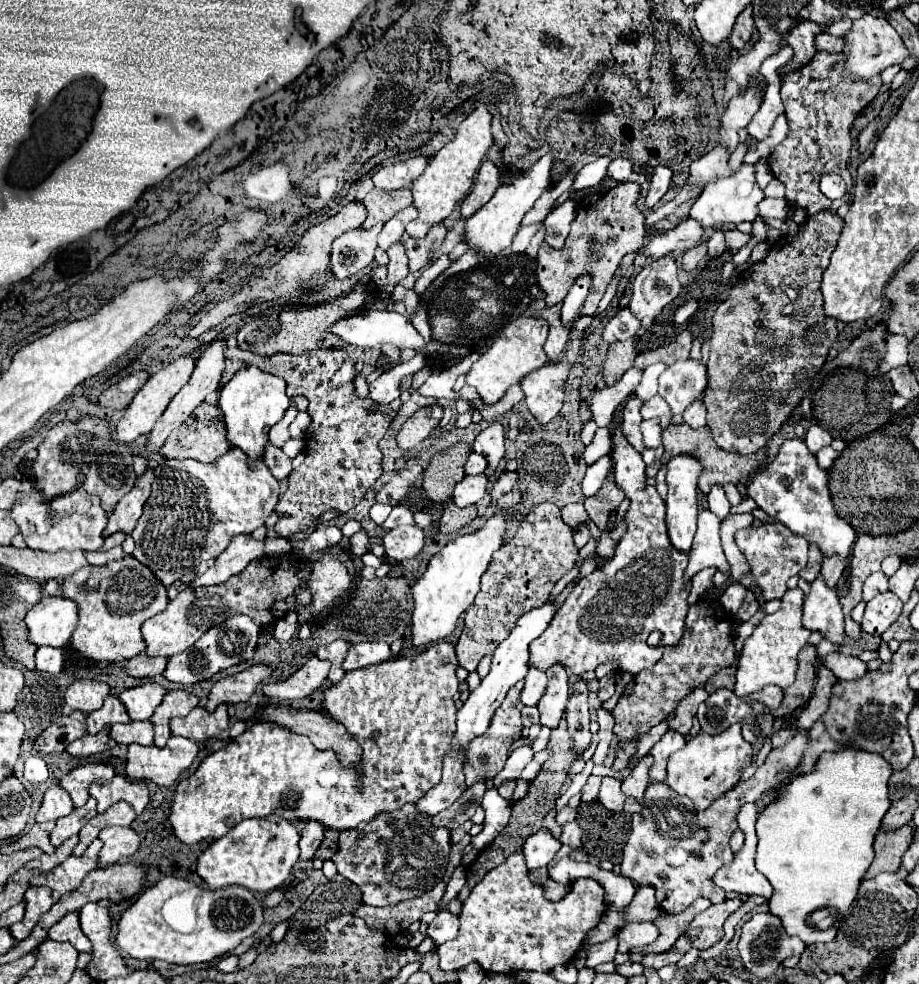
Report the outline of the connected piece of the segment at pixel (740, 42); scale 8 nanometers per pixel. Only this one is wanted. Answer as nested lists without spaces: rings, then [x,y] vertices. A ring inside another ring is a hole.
[[[747,6],[743,12],[741,12],[741,16],[737,18],[737,24],[735,24],[735,28],[733,28],[733,32],[731,32],[731,36],[729,36],[729,40],[731,40],[731,48],[733,50],[741,50],[747,42],[749,42],[749,38],[751,38],[751,34],[753,34],[753,16],[751,16],[751,6]]]

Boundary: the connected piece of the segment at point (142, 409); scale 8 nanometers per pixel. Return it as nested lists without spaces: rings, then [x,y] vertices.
[[[185,354],[185,356],[179,356],[177,360],[169,362],[169,364],[167,364],[163,370],[159,370],[157,374],[153,374],[153,376],[147,380],[147,384],[137,392],[137,396],[131,400],[125,416],[119,420],[119,424],[117,424],[117,438],[119,438],[121,442],[127,442],[127,444],[129,444],[129,442],[137,440],[139,436],[149,434],[149,430],[153,430],[157,418],[161,418],[161,414],[165,412],[165,408],[169,406],[169,402],[173,400],[173,396],[189,382],[193,368],[195,368],[195,358],[193,358],[193,354]]]

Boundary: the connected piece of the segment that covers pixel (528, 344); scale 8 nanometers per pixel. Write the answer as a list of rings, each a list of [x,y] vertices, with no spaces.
[[[517,318],[511,322],[501,336],[493,342],[493,346],[471,366],[467,372],[467,384],[473,386],[485,404],[493,404],[503,398],[503,394],[513,386],[519,384],[521,378],[541,366],[547,364],[547,354],[543,344],[547,340],[549,324],[541,318]]]

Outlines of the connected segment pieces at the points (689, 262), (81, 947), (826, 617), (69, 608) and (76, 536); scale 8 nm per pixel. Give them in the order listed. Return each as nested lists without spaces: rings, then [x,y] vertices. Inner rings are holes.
[[[703,240],[699,246],[695,246],[695,248],[691,248],[691,250],[687,250],[687,252],[683,254],[681,268],[687,270],[687,272],[691,272],[691,270],[697,268],[697,264],[699,264],[705,256],[707,256],[707,242]]]
[[[71,912],[71,914],[63,916],[49,930],[49,938],[59,940],[59,942],[71,942],[77,952],[91,952],[91,942],[89,942],[89,938],[83,934],[83,930],[79,926],[79,914],[77,912]]]
[[[821,576],[811,584],[811,592],[803,604],[803,626],[819,630],[831,642],[843,640],[843,608],[835,588],[829,588]]]
[[[45,596],[27,612],[25,622],[33,644],[65,646],[77,628],[77,602],[65,596]]]
[[[77,488],[71,494],[57,496],[51,502],[45,502],[39,490],[19,492],[17,498],[29,498],[25,512],[21,512],[21,516],[17,518],[21,534],[29,548],[45,550],[45,552],[57,552],[57,550],[73,552],[73,550],[99,550],[103,546],[105,542],[103,530],[105,530],[107,514],[99,498],[87,494],[83,488]],[[47,512],[53,512],[53,518],[47,518]],[[37,524],[41,524],[39,532],[37,532]]]

